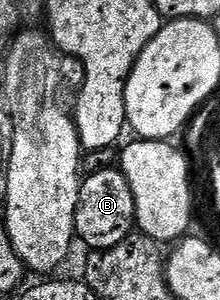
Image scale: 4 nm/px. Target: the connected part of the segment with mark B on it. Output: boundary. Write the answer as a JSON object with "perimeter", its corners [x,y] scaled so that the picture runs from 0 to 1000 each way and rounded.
{"perimeter":[[[527,557],[459,563],[445,577],[400,580],[373,597],[336,740],[345,783],[405,833],[541,820],[541,807],[609,783],[618,727],[614,660],[595,647],[595,620],[568,583]]]}

